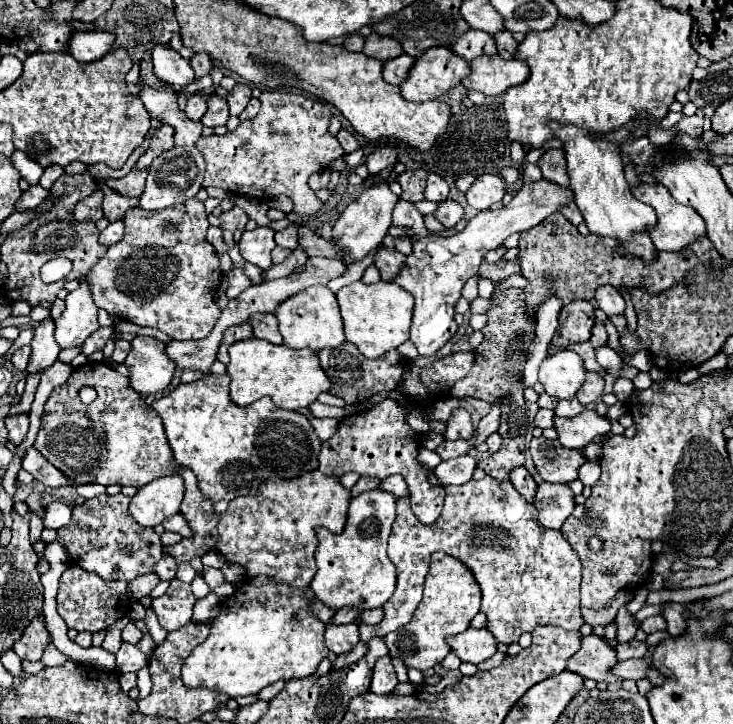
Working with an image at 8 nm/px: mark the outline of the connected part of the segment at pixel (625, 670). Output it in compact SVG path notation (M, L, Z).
M624 660L624 662L618 662L614 666L614 674L618 678L632 678L632 680L642 680L646 678L646 672L648 672L648 664L644 660Z

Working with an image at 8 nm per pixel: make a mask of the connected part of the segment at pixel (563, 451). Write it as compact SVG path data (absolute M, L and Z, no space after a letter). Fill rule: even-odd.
M544 436L532 438L530 454L542 480L552 484L570 484L578 478L578 468L586 462L582 452L560 446L558 440Z

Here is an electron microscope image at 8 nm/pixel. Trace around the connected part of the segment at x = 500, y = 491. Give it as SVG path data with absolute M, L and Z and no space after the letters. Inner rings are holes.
M484 476L482 480L470 480L462 486L448 486L446 488L446 502L440 518L434 524L420 524L416 516L412 514L410 500L402 498L396 502L396 520L392 526L392 534L388 540L388 558L396 566L398 584L392 594L392 598L382 606L384 618L382 622L374 626L358 626L360 638L368 642L370 638L382 638L392 630L398 630L404 626L414 610L416 602L420 600L422 586L416 586L416 582L422 582L428 572L428 558L430 554L444 550L446 554L458 558L462 564L468 566L468 570L474 574L480 590L482 590L482 612L488 616L486 628L494 634L496 642L512 644L518 642L518 638L524 632L532 632L536 626L560 626L564 630L578 630L584 620L580 616L580 580L582 580L582 562L572 550L570 542L566 542L564 534L560 530L548 530L540 526L538 512L534 504L528 504L524 496L518 494L518 490L510 482L498 482L490 476Z

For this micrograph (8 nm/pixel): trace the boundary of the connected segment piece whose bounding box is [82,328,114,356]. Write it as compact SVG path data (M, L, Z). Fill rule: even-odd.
M98 328L96 332L92 332L92 334L86 338L86 342L82 344L82 352L84 352L86 356L92 356L94 352L104 350L104 346L106 346L108 338L112 336L112 332L114 332L114 328Z

